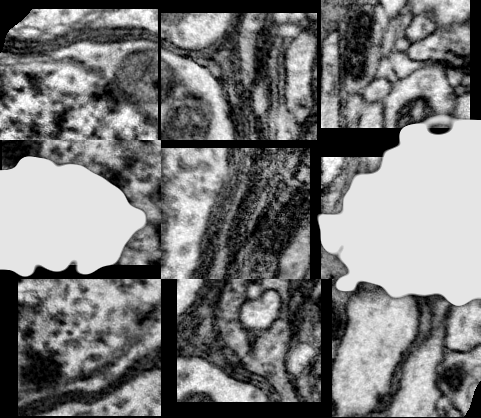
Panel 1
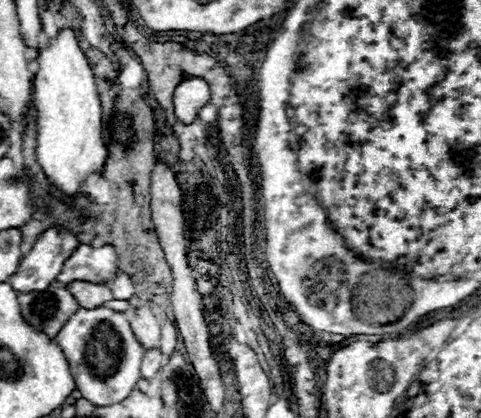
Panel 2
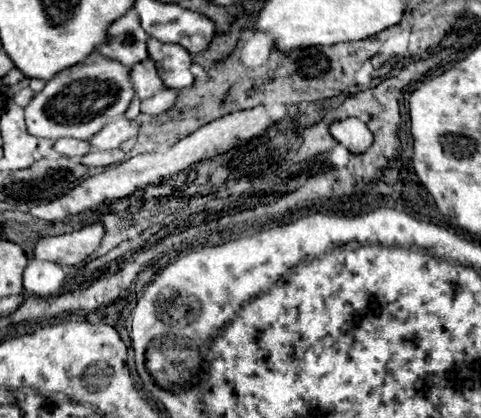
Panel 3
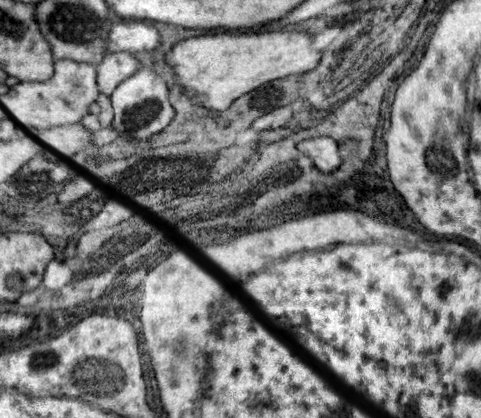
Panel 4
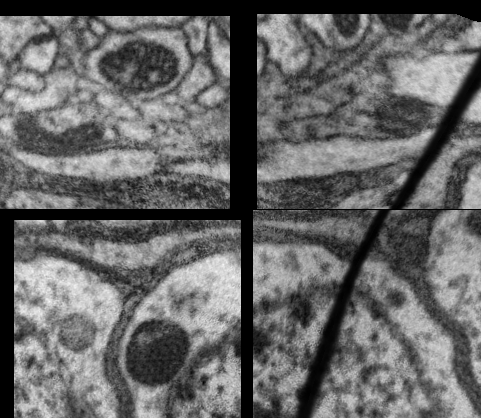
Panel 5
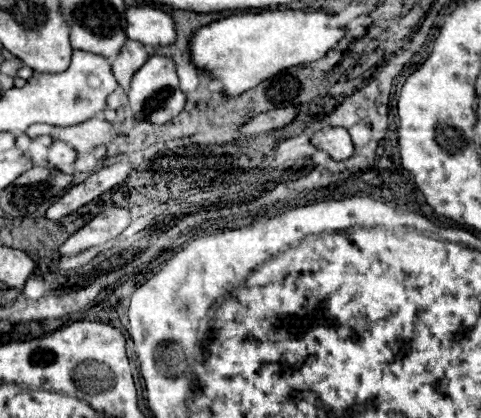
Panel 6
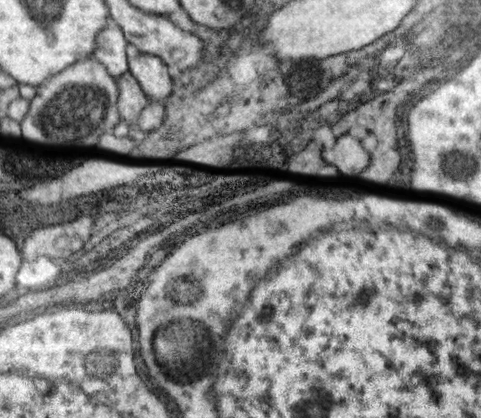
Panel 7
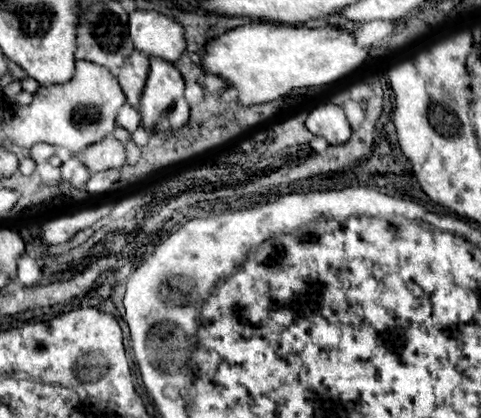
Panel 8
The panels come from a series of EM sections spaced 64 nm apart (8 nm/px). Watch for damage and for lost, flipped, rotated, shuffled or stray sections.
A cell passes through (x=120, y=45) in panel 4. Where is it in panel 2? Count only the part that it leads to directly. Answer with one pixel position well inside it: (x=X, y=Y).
(x=41, y=267)

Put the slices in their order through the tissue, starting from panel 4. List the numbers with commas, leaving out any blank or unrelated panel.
4, 6, 8, 1, 2, 3, 7, 5

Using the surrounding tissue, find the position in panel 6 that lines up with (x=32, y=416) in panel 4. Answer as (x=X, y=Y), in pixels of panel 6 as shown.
(x=29, y=411)

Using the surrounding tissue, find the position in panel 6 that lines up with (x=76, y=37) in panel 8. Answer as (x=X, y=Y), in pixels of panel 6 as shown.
(x=73, y=28)

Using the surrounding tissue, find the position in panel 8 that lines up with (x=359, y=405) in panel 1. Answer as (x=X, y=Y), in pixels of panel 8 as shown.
(x=361, y=38)

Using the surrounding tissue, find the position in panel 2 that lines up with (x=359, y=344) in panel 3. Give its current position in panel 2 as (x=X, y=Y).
(x=392, y=111)

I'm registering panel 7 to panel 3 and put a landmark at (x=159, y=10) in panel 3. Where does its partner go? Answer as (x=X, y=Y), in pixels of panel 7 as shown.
(x=137, y=20)

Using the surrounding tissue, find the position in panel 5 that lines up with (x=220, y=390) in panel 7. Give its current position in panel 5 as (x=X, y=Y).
(x=170, y=399)

